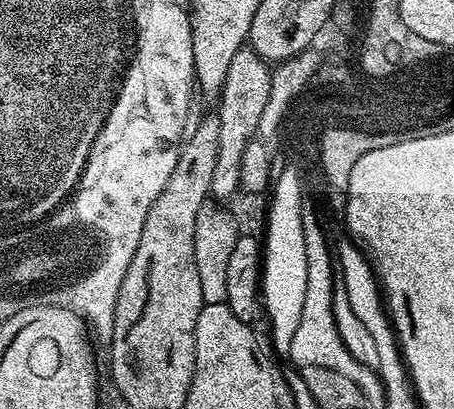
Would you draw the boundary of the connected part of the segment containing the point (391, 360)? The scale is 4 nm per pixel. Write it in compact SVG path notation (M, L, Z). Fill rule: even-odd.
M351 238L348 239L344 239L340 243L338 267L342 271L342 276L345 277L345 289L350 306L355 316L361 319L362 324L366 325L366 329L374 337L375 347L378 349L380 363L378 374L381 383L384 387L390 387L390 393L406 393L404 383L410 378L408 368L402 358L395 330L386 314L386 303L382 298L382 288L376 278L373 264L366 258L365 252Z

